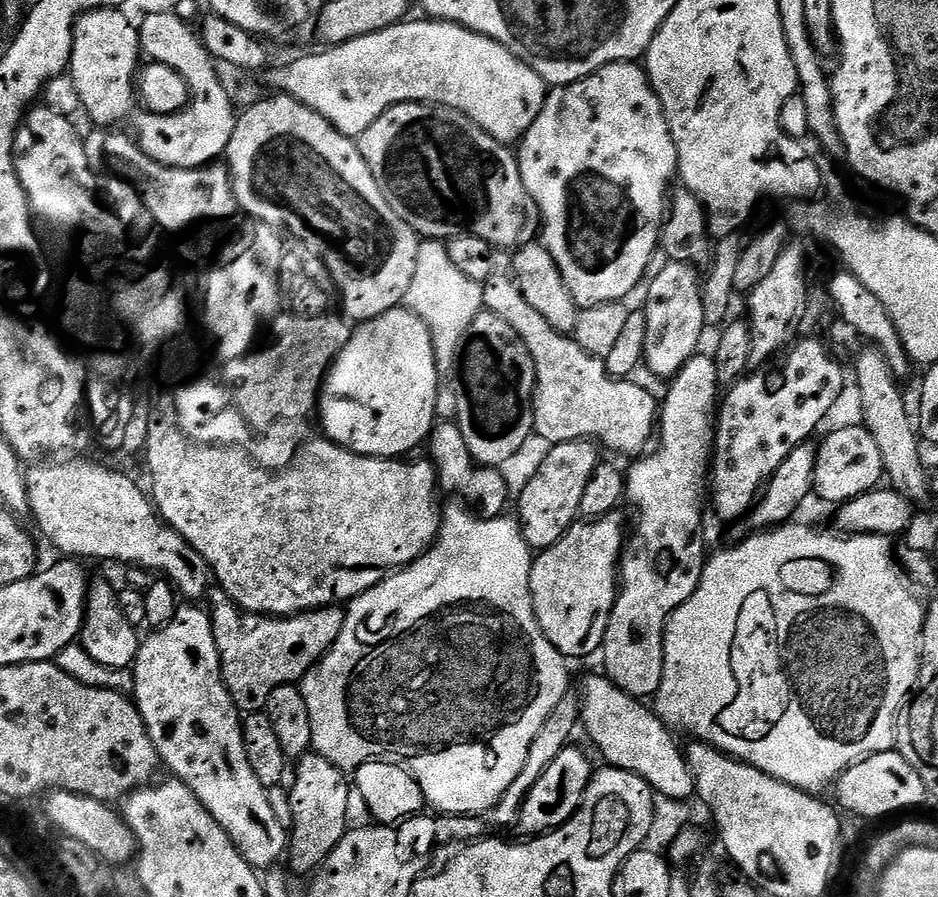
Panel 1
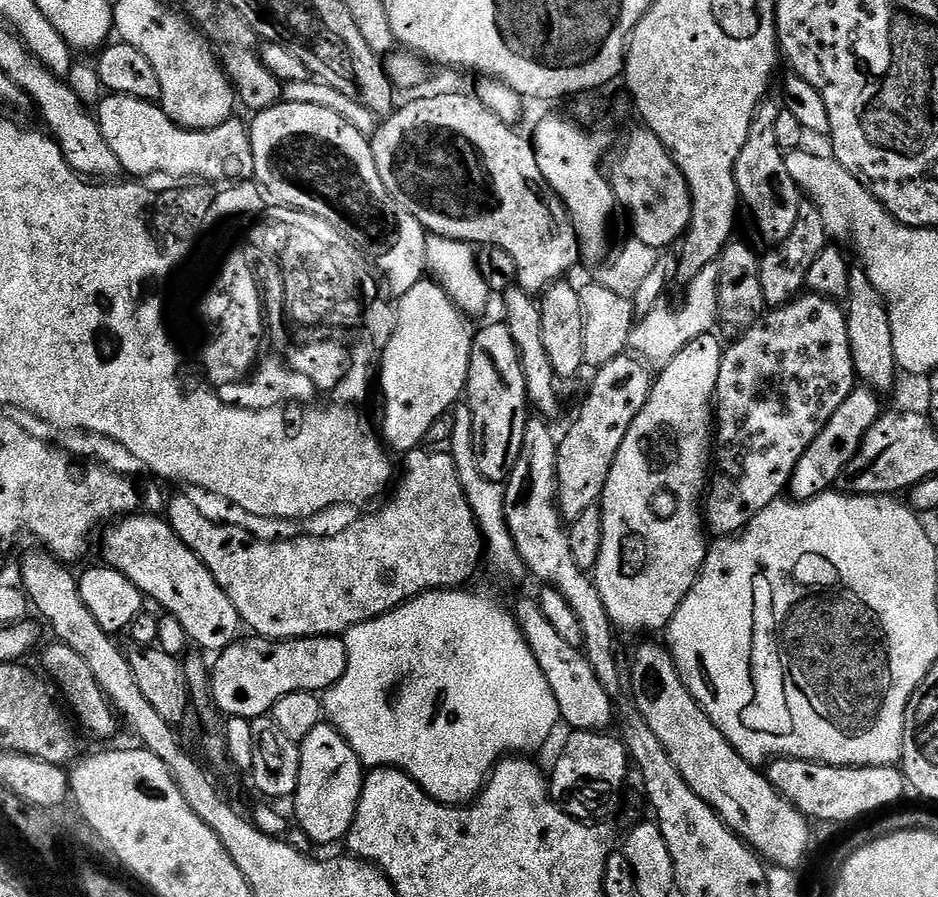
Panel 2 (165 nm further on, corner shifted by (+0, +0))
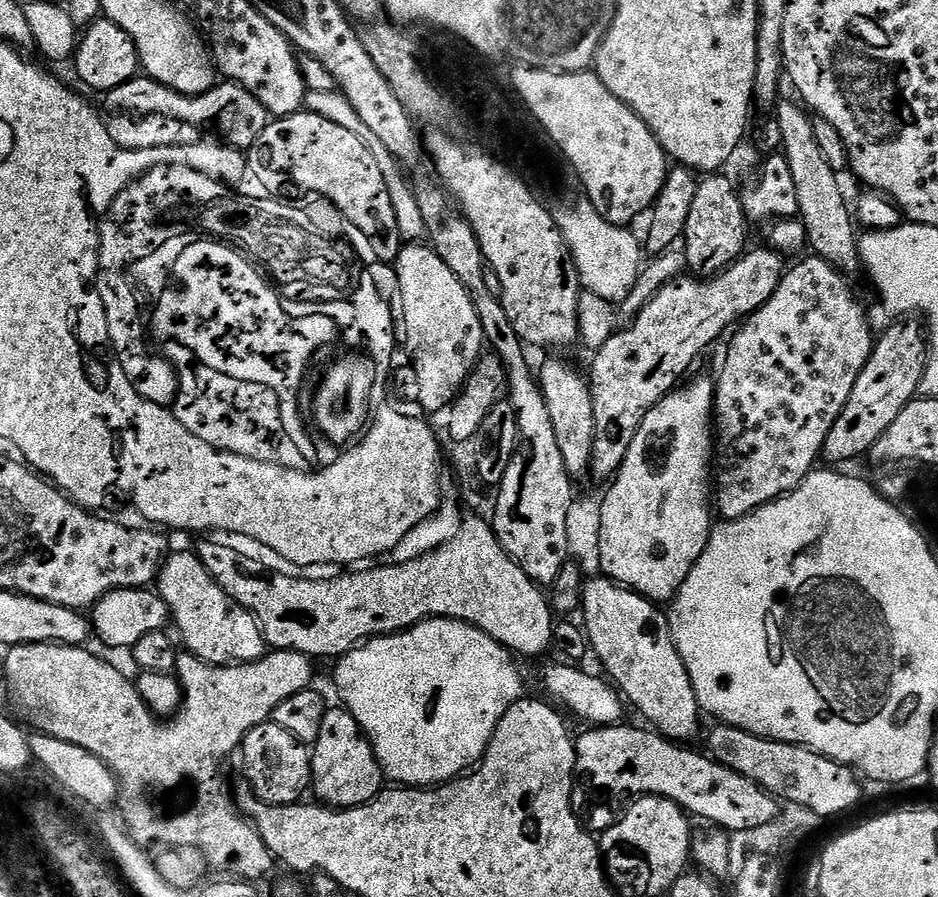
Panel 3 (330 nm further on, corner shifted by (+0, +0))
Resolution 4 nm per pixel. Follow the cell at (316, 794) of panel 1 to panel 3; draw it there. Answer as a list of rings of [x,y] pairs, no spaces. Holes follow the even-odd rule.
[[[343,706],[329,707],[327,714],[322,718],[322,730],[318,730],[318,738],[315,744],[311,745],[310,751],[311,791],[316,791],[315,799],[329,808],[339,810],[368,804],[375,796],[379,796],[385,787],[386,777],[374,754],[372,744],[368,741],[368,735],[362,730],[354,714],[350,714]]]

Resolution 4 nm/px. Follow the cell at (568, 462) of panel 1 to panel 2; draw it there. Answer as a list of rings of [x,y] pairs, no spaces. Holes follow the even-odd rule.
[[[632,354],[599,365],[595,372],[580,417],[569,426],[564,437],[559,437],[556,445],[556,499],[560,515],[568,522],[576,520],[590,506],[601,503],[618,446],[622,446],[626,430],[630,430],[642,406],[646,406],[654,379],[653,373]]]

